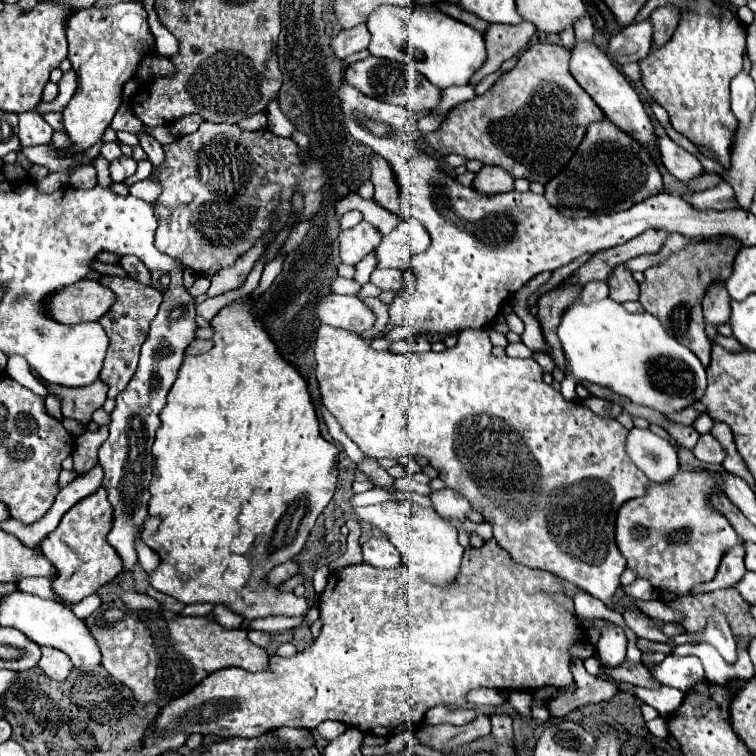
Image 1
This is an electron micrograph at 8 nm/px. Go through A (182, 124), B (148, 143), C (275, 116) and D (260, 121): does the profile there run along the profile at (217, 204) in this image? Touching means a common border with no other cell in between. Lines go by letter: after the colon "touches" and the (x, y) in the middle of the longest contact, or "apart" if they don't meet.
A: touches (190, 133)
B: touches (163, 157)
C: touches (278, 134)
D: touches (249, 129)

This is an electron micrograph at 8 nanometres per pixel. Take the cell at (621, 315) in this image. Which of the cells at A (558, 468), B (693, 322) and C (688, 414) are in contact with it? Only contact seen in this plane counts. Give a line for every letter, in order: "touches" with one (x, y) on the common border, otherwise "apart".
A: touches (567, 399)
B: touches (676, 338)
C: touches (683, 407)

